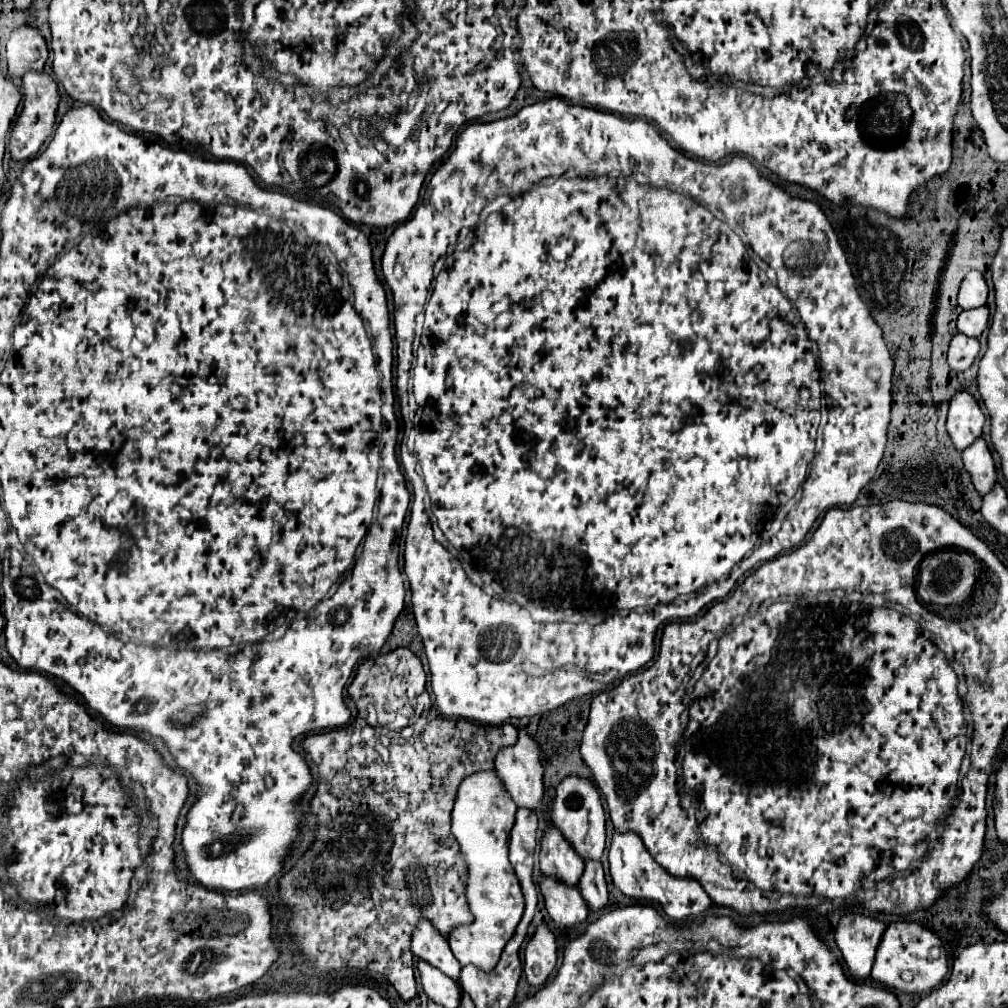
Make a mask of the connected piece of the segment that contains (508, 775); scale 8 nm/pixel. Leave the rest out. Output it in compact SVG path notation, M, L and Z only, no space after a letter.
M520 729L518 741L512 747L504 747L504 749L498 751L498 755L496 755L496 773L504 781L508 793L512 795L512 799L518 807L536 809L536 805L542 801L542 795L544 795L544 785L542 785L544 767L542 767L540 743L530 733L526 733L524 729Z

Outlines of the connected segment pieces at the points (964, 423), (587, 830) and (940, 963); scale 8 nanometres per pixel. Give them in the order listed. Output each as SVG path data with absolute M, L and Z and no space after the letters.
M962 391L962 393L954 395L954 399L950 401L946 429L948 429L950 439L956 445L956 449L964 451L970 443L974 443L982 435L984 421L986 421L986 417L984 417L978 401L970 393Z
M568 775L556 787L556 797L552 805L552 823L564 833L564 837L574 845L576 853L582 859L600 859L606 845L606 829L604 829L604 809L600 801L600 793L592 781L582 779L578 775Z
M892 921L878 945L872 977L886 989L922 993L938 987L948 973L948 961L940 937L916 921Z

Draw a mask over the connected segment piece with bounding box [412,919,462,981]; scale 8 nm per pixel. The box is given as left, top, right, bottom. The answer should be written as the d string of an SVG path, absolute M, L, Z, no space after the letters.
M422 919L412 933L412 953L418 959L424 959L430 965L438 967L442 973L446 973L454 981L458 979L462 967L454 957L454 953L450 951L448 939L442 937L442 933L428 919Z

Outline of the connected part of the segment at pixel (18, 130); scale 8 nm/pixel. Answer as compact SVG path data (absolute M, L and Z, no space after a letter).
M28 71L22 77L22 85L24 85L24 105L22 105L24 109L20 111L12 127L10 139L8 139L8 151L14 161L26 161L40 151L44 141L52 135L54 121L56 121L56 109L60 103L60 87L48 73Z

